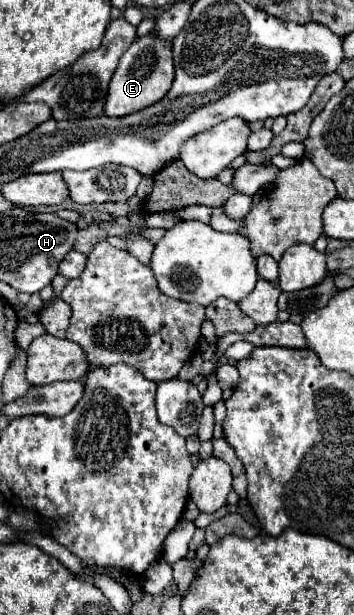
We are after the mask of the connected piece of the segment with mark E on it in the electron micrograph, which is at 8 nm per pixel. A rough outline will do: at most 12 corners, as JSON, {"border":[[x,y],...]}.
{"border":[[138,38],[112,74],[104,114],[126,116],[166,96],[172,50]]}

